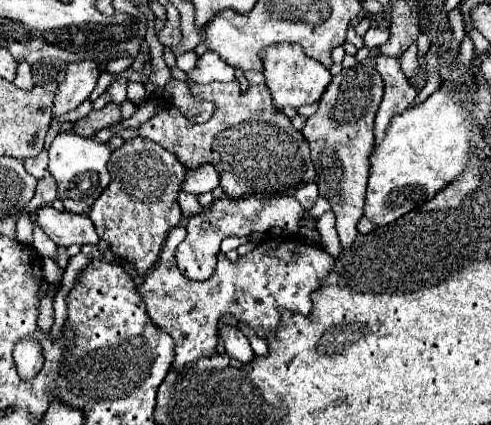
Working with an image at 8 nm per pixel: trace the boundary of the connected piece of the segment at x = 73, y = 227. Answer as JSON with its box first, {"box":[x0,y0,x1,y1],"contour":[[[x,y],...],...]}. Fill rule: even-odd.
{"box":[36,205,100,247],"contour":[[[44,205],[36,211],[36,225],[58,245],[70,247],[74,243],[98,243],[100,237],[88,215],[74,215],[68,211],[56,211],[52,205]]]}

